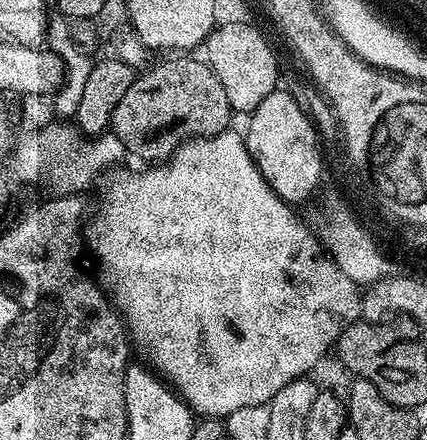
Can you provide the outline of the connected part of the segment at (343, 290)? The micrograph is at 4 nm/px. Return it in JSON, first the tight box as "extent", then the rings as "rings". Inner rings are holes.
{"extent":[83,129,363,420],"rings":[[[226,129],[220,131],[218,135],[208,135],[206,139],[191,139],[181,144],[172,156],[164,161],[158,162],[156,165],[149,165],[146,171],[121,171],[117,169],[112,172],[104,180],[105,188],[101,191],[101,208],[96,211],[92,216],[91,222],[86,226],[83,235],[87,240],[87,251],[97,258],[97,272],[95,271],[95,278],[102,291],[109,296],[109,302],[113,304],[118,315],[121,316],[126,332],[131,340],[132,346],[137,347],[145,354],[144,362],[148,364],[150,368],[156,374],[160,375],[178,395],[184,399],[189,410],[193,412],[194,416],[204,417],[207,419],[220,419],[224,420],[226,415],[235,413],[235,409],[247,409],[247,405],[267,405],[275,397],[275,393],[279,393],[279,389],[283,389],[283,385],[287,385],[291,381],[308,376],[309,370],[324,357],[325,354],[330,354],[331,348],[336,344],[338,337],[341,336],[341,332],[351,323],[356,323],[361,319],[361,297],[363,294],[362,288],[358,284],[347,277],[339,265],[335,263],[332,257],[326,254],[325,248],[322,246],[322,241],[318,236],[313,233],[312,229],[300,219],[299,216],[293,215],[294,208],[285,200],[281,199],[278,195],[269,188],[269,182],[263,177],[263,173],[255,165],[255,161],[251,157],[251,153],[247,149],[245,144],[245,136],[240,130],[233,131],[234,129]]]}

